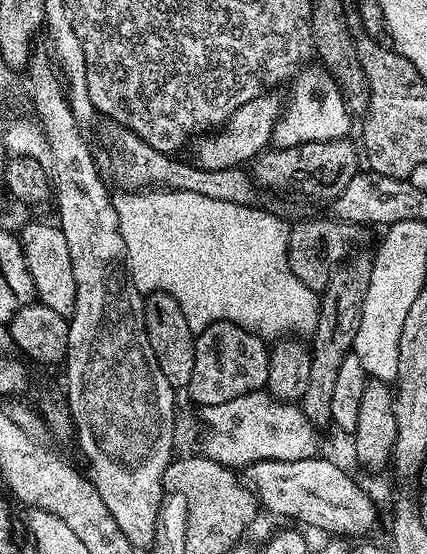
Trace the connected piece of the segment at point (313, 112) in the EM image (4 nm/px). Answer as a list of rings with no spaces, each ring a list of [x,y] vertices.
[[[304,66],[290,81],[292,100],[286,101],[275,129],[271,134],[271,144],[277,148],[296,148],[310,140],[326,138],[342,140],[348,135],[353,118],[347,110],[341,90],[334,78],[322,66]]]

